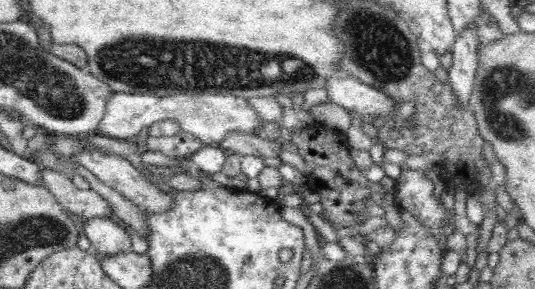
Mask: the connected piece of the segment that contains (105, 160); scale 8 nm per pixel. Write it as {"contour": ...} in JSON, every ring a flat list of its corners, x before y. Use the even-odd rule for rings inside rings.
{"contour":[[87,147,80,149,78,153,71,156,75,162,79,162,79,165,83,165,87,171,90,171,95,175,99,181,103,181,105,185,109,185,119,191,121,195,125,195,127,199,131,200,131,203,149,211,165,211,167,207,171,207,171,198,165,194,163,190,158,189,155,183,152,183,148,178,145,178,138,169,136,169,129,160,122,156,100,150,96,147]]}

